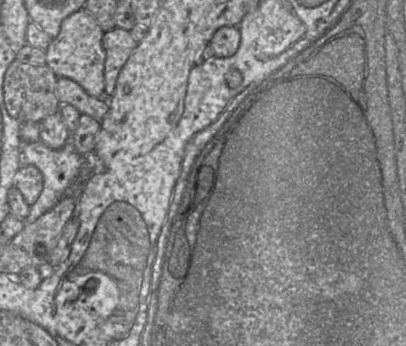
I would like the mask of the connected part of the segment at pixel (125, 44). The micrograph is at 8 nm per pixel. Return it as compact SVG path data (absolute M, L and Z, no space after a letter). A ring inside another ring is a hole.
M115 27L104 32L102 45L106 51L106 59L104 66L105 93L103 97L110 98L113 95L119 73L137 44L138 42L127 30Z

